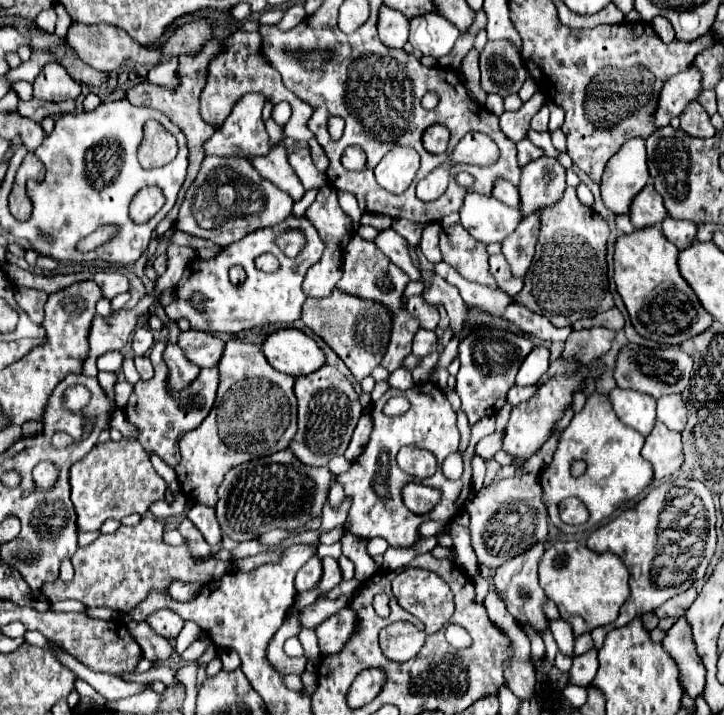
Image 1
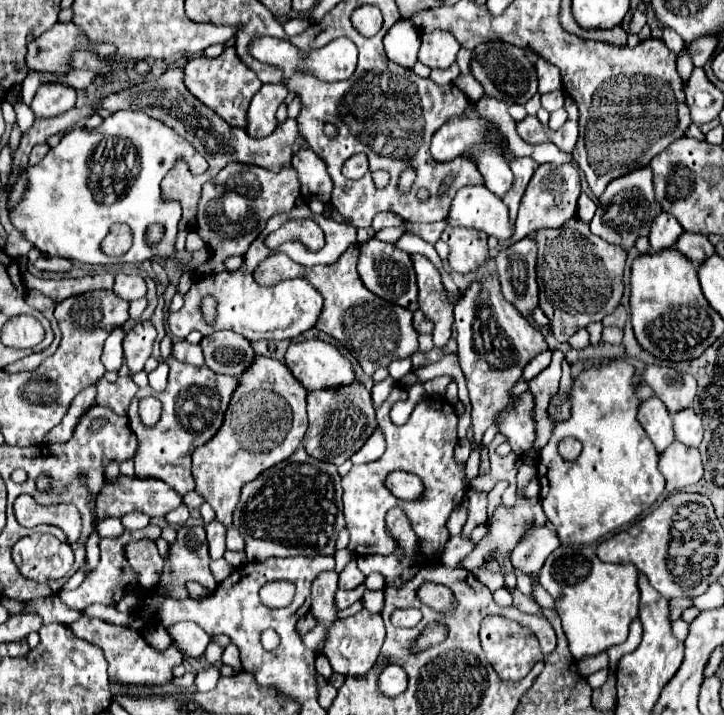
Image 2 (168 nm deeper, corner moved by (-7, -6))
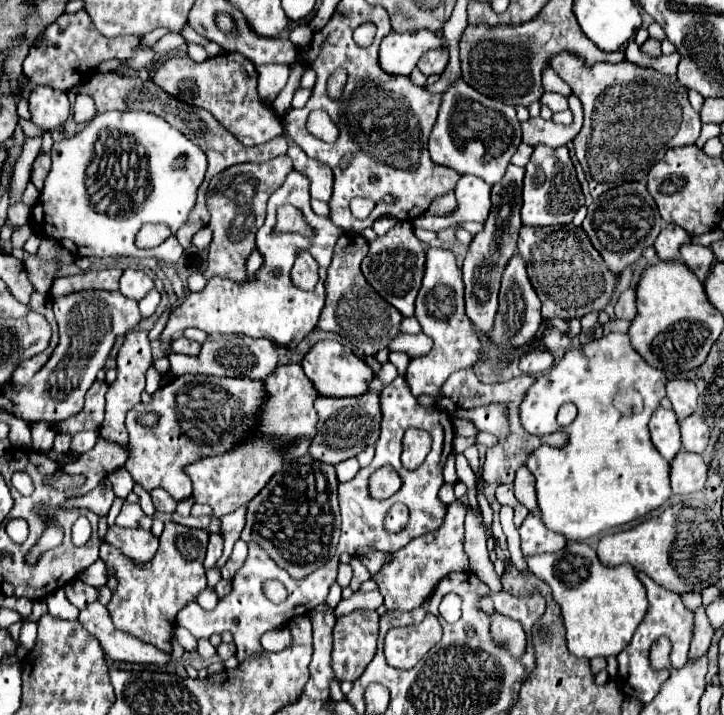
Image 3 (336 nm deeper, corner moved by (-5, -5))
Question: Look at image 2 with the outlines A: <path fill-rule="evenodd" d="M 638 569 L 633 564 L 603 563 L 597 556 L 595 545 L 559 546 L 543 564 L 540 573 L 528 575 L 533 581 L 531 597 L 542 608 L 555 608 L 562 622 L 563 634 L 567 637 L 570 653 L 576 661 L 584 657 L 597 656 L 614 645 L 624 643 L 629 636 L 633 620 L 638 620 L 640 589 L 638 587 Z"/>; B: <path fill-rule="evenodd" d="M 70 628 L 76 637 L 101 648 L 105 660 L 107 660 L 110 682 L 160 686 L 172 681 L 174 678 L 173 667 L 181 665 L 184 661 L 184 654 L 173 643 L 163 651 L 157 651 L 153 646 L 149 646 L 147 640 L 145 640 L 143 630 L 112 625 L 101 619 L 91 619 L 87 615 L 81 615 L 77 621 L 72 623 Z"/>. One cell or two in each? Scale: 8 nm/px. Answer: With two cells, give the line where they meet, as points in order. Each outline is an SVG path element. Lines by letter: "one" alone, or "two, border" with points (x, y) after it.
A: two, border (538, 573), (538, 581), (549, 593), (554, 607)
B: one

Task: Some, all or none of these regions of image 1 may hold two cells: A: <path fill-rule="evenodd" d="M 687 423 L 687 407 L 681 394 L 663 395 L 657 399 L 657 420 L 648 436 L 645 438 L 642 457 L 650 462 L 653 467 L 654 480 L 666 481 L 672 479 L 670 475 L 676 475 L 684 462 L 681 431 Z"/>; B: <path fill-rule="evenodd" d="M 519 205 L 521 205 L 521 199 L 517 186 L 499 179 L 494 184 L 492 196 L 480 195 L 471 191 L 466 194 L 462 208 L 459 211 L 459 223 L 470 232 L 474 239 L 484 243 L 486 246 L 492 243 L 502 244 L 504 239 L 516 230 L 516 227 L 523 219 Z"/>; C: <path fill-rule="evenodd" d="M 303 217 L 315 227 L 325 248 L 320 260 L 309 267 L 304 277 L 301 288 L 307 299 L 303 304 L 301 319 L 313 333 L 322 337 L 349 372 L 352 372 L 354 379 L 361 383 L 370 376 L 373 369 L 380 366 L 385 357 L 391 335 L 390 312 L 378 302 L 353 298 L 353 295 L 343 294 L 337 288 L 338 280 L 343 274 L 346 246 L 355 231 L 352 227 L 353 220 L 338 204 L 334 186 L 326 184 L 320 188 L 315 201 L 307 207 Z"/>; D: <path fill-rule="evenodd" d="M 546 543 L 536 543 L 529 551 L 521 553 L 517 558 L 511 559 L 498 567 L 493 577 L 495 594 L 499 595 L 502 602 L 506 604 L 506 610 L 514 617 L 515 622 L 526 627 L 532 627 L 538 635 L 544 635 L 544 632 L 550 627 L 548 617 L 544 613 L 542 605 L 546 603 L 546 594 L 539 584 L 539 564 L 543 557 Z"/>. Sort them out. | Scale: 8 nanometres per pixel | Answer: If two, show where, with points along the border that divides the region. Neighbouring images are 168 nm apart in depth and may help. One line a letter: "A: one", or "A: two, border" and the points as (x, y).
A: two, border (657, 420), (663, 422), (670, 429), (680, 432)
B: two, border (492, 196), (508, 206), (518, 209)
C: two, border (336, 288), (327, 297), (307, 298)
D: one

